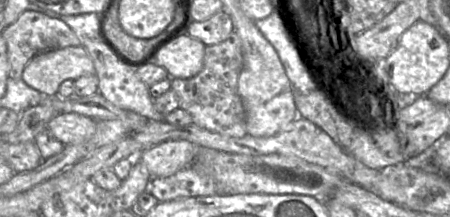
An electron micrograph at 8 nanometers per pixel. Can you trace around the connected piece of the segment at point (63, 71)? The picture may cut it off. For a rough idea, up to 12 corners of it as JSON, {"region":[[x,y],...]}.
{"region":[[86,49],[34,56],[22,80],[53,97],[65,80],[95,74]]}

